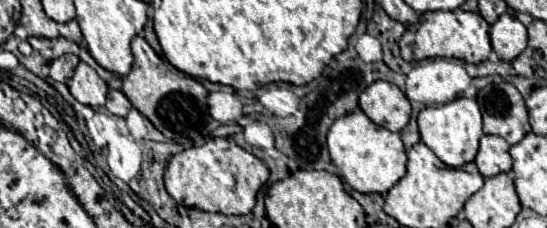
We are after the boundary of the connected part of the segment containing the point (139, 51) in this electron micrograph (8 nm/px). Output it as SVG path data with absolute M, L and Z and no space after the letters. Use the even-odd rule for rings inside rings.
M136 36L132 40L132 54L134 54L134 66L130 70L128 76L124 76L124 84L122 84L122 92L126 94L126 98L132 102L132 106L136 110L140 110L154 126L156 130L160 130L166 138L170 140L180 140L182 136L186 138L196 138L198 134L202 134L206 122L210 120L208 114L208 90L192 76L188 76L178 69L174 68L165 58L158 55L152 47L146 42L142 36Z

